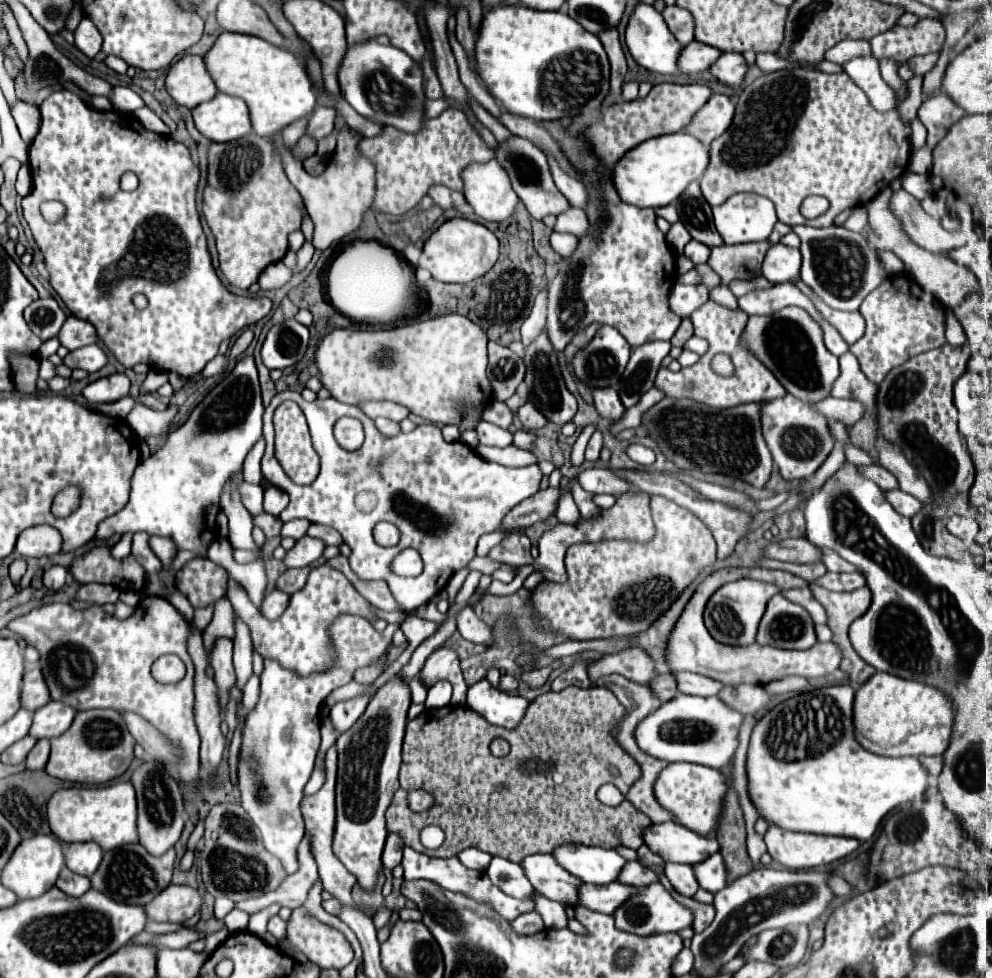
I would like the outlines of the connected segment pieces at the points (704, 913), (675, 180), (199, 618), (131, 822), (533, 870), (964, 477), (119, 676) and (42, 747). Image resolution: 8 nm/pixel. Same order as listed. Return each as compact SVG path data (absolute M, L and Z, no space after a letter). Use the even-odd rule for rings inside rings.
M665 874L660 877L659 881L670 892L670 894L672 894L680 904L682 904L682 906L688 906L688 910L692 910L692 916L694 916L692 930L694 930L696 934L710 926L710 922L712 922L712 918L714 918L714 914L716 914L716 910L712 910L712 904L700 904L700 902L696 902L694 898L686 898L686 896L678 894Z
M674 132L660 138L650 138L648 142L642 142L640 146L634 146L632 150L628 150L628 154L624 154L624 158L620 158L620 162L614 166L612 182L616 182L616 192L620 194L622 202L628 202L640 208L660 208L660 206L672 204L692 180L698 180L704 174L708 166L708 158L710 158L708 146L704 146L702 142L698 142L686 132Z
M210 604L210 606L206 606L206 608L198 608L198 610L194 610L194 618L192 622L194 625L203 632L208 624L210 624L210 620L212 620L212 610L214 610L214 606Z
M114 782L98 788L58 790L48 800L48 824L60 842L96 842L102 850L138 842L136 834L136 796L130 782Z
M550 854L528 856L524 858L524 862L520 862L520 866L536 892L560 904L576 904L578 886L582 882L560 868Z
M944 344L928 350L890 370L878 392L876 418L882 436L904 450L936 496L948 490L966 494L974 484L974 464L958 432L958 410L952 402L952 386L966 372L968 358L970 348L966 344Z
M148 596L136 614L122 622L104 612L102 606L74 610L70 604L46 604L12 620L8 628L40 652L40 668L52 700L66 702L74 710L112 708L146 718L182 748L184 762L190 764L190 770L178 770L184 784L194 788L200 782L200 736L192 714L194 666L188 654L190 624L168 600ZM162 654L176 654L186 664L186 676L180 682L158 684L152 678L150 666Z
M38 740L36 746L28 752L26 756L26 770L40 770L46 766L48 762L48 754L50 754L50 740Z

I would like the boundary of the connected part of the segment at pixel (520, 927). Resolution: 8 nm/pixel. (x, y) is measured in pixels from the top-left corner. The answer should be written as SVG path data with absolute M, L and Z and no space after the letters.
M528 912L528 914L522 914L516 920L512 920L512 928L518 934L536 934L536 932L544 930L544 922L538 912Z

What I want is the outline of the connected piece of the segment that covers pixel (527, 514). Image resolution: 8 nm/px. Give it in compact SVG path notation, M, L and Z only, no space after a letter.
M546 488L538 490L532 498L526 498L520 502L514 510L508 512L508 516L502 522L502 530L524 530L536 524L538 520L546 520L558 506L558 500L562 496L562 488Z

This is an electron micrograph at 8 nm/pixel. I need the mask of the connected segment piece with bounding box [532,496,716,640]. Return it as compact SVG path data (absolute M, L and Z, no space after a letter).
M652 496L652 516L656 524L656 536L648 544L630 540L604 540L598 544L574 544L566 550L568 582L540 584L534 594L534 612L540 624L556 634L572 640L596 640L596 638L622 638L646 630L698 576L698 572L716 560L716 542L712 532L690 510L678 506L664 496Z

